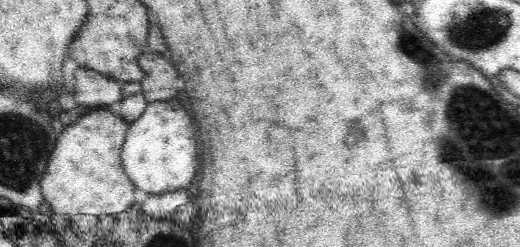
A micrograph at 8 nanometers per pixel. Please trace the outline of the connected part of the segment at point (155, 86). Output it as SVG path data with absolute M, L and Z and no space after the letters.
M144 52L144 56L140 56L138 60L144 70L144 76L141 78L141 91L149 103L170 100L178 92L174 86L178 78L176 68L156 54L158 52Z

